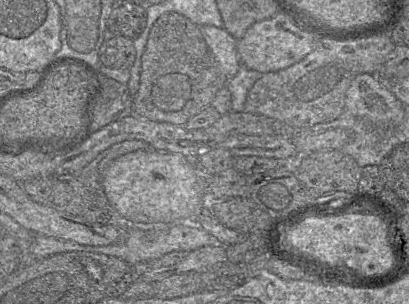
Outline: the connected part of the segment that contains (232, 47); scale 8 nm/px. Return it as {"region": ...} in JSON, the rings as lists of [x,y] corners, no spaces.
{"region":[[[212,25],[200,26],[202,35],[215,60],[228,79],[233,78],[241,65],[237,41],[224,28]]]}

